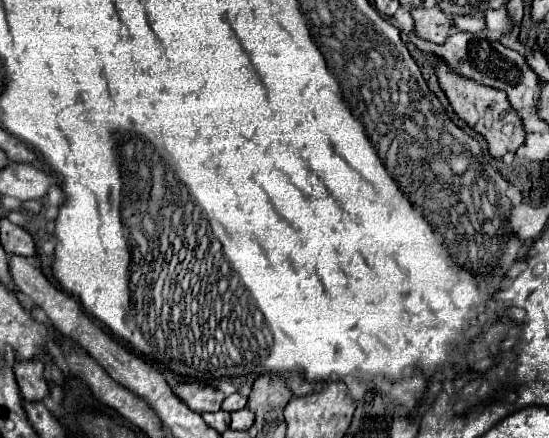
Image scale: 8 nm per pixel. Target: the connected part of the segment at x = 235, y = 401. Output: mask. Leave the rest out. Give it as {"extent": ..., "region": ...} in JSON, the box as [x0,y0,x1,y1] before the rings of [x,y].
{"extent":[223,393,247,413],"region":[[[233,393],[233,395],[229,395],[225,401],[223,401],[223,409],[227,411],[227,413],[231,413],[231,411],[235,411],[235,409],[241,409],[241,407],[245,407],[247,405],[247,397],[243,397],[243,395],[239,395],[239,393]]]}

